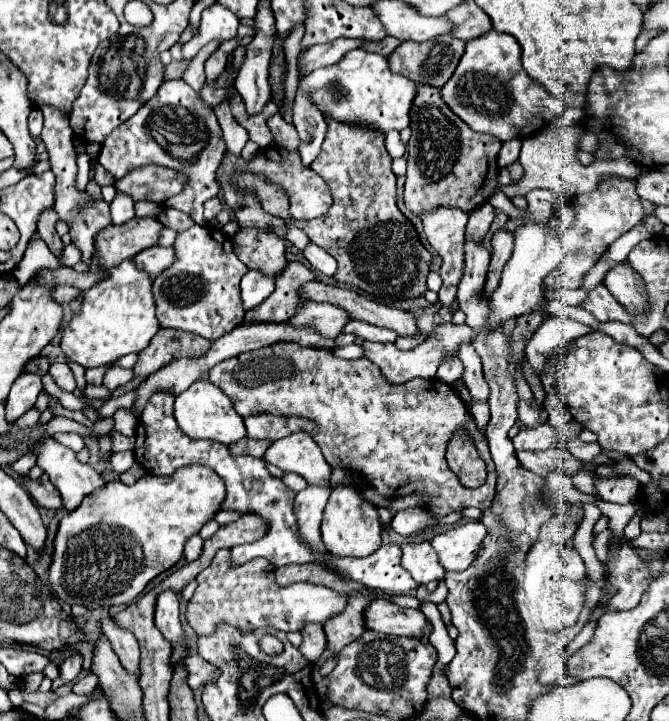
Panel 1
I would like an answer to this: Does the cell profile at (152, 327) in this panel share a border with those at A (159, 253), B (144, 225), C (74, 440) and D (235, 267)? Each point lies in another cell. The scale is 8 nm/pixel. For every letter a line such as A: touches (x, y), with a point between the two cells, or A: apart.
A: touches (142, 269)
B: touches (120, 263)
C: apart
D: touches (154, 303)

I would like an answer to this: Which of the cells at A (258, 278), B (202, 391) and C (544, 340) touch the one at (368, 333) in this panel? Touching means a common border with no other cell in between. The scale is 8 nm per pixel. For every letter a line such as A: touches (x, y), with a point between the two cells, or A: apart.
A: apart
B: apart
C: apart

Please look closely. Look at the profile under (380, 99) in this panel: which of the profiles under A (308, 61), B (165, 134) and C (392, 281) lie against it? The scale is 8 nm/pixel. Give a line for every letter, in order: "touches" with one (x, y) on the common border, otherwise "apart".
A: touches (333, 63)
B: apart
C: touches (355, 123)

